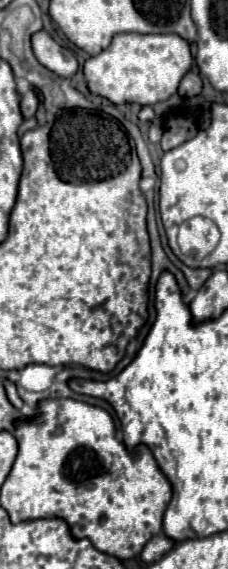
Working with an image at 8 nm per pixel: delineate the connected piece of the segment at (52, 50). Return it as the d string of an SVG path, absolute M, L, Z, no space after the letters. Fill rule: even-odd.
M44 29L34 33L34 37L30 37L32 41L32 49L34 55L38 57L38 61L48 67L50 71L54 71L60 77L72 77L78 69L78 61L74 57L74 53L70 49L60 47Z

